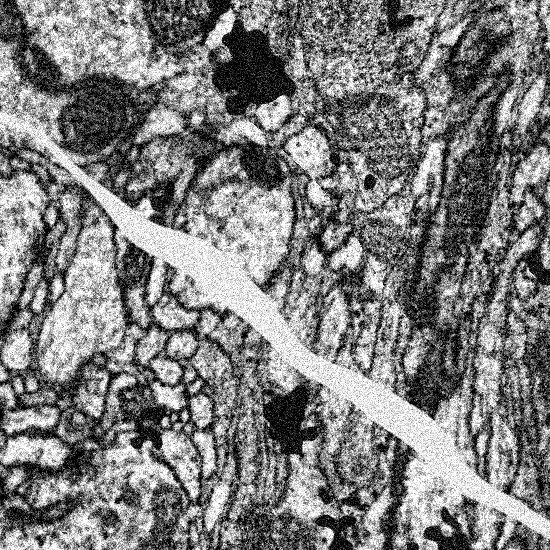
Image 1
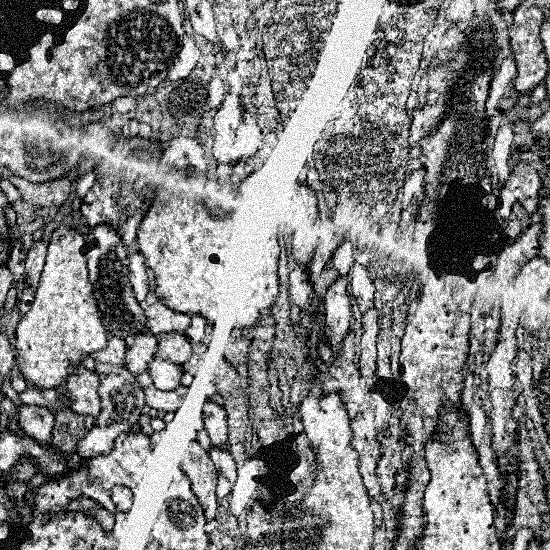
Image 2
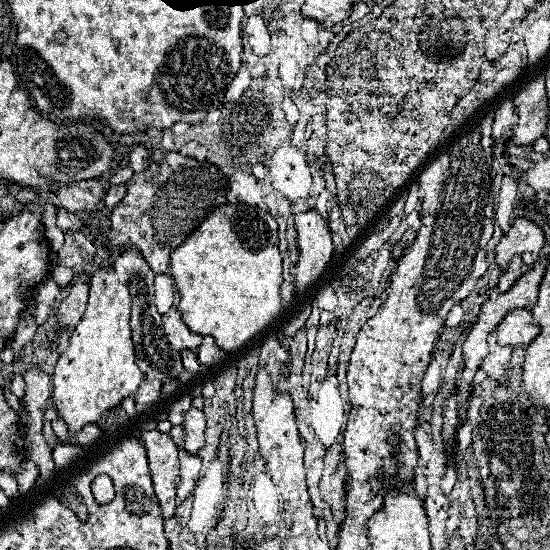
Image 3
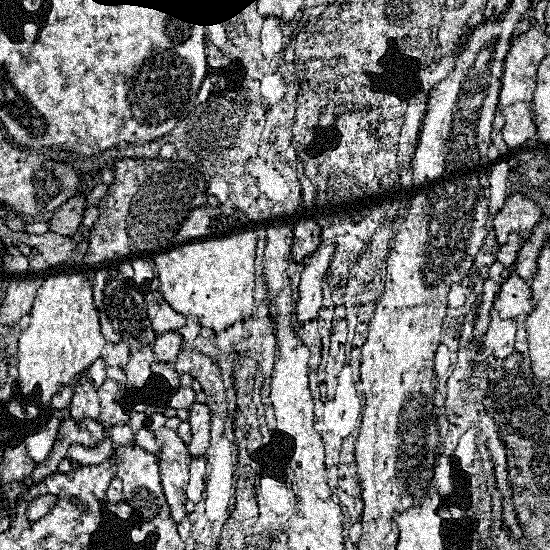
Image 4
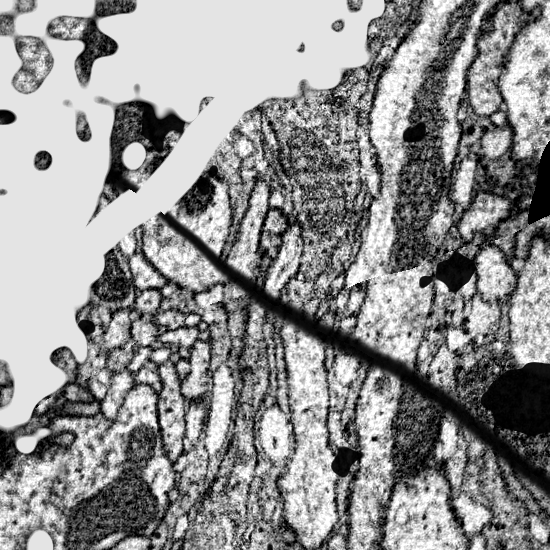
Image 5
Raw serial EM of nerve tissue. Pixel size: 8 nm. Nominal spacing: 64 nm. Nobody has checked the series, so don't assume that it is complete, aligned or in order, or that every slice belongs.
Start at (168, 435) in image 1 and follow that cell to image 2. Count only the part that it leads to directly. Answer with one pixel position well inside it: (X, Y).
(194, 461)

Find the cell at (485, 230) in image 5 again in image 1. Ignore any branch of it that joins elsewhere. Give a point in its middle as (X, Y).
(534, 172)

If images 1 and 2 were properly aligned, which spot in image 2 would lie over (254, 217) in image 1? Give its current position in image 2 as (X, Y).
(207, 245)

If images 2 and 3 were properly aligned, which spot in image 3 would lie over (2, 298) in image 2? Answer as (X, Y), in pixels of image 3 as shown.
(46, 323)

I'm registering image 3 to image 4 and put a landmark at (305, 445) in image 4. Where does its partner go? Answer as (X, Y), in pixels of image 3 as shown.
(285, 445)

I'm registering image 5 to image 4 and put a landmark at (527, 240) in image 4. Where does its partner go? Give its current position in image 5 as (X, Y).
(491, 234)

